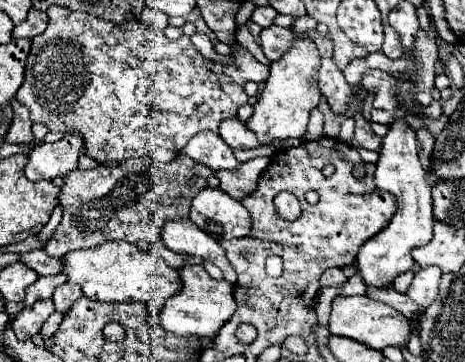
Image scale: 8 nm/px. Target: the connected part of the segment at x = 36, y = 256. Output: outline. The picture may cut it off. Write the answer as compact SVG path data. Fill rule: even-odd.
M44 250L24 252L24 254L20 254L20 262L22 262L24 266L28 266L30 270L34 270L36 274L40 274L40 276L58 274L58 270L60 270L58 258L50 258Z

